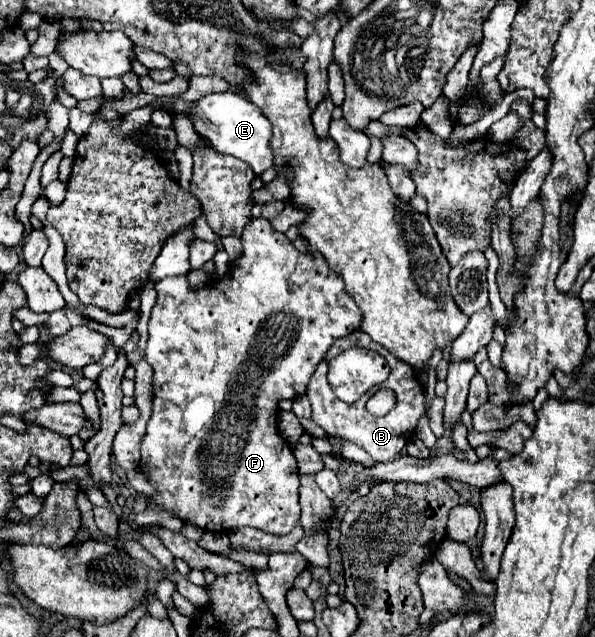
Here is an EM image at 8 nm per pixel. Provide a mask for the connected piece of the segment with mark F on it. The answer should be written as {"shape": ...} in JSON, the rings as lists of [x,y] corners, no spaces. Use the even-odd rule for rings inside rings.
{"shape":[[[265,218],[251,220],[245,226],[245,232],[241,234],[243,244],[243,256],[237,258],[229,272],[219,280],[211,280],[207,286],[193,290],[187,282],[187,276],[169,276],[165,280],[155,282],[157,290],[157,302],[151,310],[149,318],[149,340],[147,340],[147,362],[153,368],[153,404],[151,404],[151,418],[147,422],[147,430],[141,442],[141,462],[139,470],[151,480],[151,484],[157,488],[157,496],[151,500],[165,506],[173,516],[181,518],[183,522],[195,524],[203,530],[211,532],[229,532],[233,528],[251,526],[259,528],[263,532],[283,536],[289,534],[295,524],[301,518],[299,508],[299,470],[293,456],[291,446],[281,438],[277,428],[277,402],[281,398],[297,398],[299,394],[305,394],[305,388],[321,360],[327,358],[327,350],[333,346],[335,340],[347,336],[353,330],[359,330],[361,326],[361,310],[357,308],[355,300],[345,292],[345,284],[341,276],[337,276],[333,270],[329,270],[323,256],[315,254],[301,254],[295,250],[295,246],[287,240],[285,234],[273,232],[269,222]]]}

